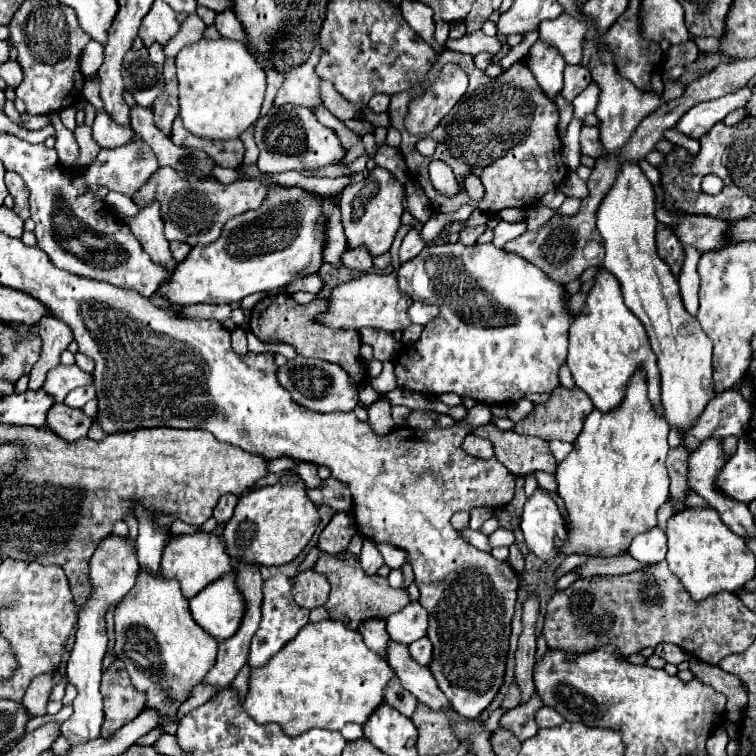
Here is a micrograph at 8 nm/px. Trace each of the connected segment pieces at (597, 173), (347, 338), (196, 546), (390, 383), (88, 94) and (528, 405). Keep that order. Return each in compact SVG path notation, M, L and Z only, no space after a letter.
M598 158L588 178L588 196L582 198L578 214L570 218L554 216L544 226L540 226L540 230L534 232L532 236L530 232L524 232L522 236L506 242L504 250L522 256L530 264L538 266L550 280L562 286L576 280L586 268L600 266L604 260L604 244L596 230L596 206L600 206L604 198L604 190L612 186L612 170L616 170L616 162L608 162L608 158Z
M288 294L266 296L264 300L260 300L252 308L250 330L262 342L266 342L268 338L276 338L276 340L280 340L284 344L292 344L300 356L320 358L320 360L330 360L330 362L342 364L346 368L346 372L352 378L356 378L356 382L360 382L364 378L364 372L366 372L364 364L362 364L362 360L358 356L360 334L356 330L350 330L350 328L328 328L328 326L320 324L318 320L314 320L319 313L327 310L328 305L328 300L324 300L324 298L314 298L310 304L300 306Z
M198 530L194 534L178 534L178 536L172 536L168 540L168 544L164 546L164 552L162 552L160 572L166 578L180 580L182 594L186 598L196 596L202 588L206 588L210 582L214 582L216 578L220 578L222 574L226 574L230 570L232 570L232 566L230 566L230 558L226 554L224 542L222 542L220 536L216 536L212 532Z
M384 362L384 370L378 378L372 378L370 386L378 392L378 394L386 394L390 390L394 390L396 384L396 374L394 374L394 364L392 362Z
M86 80L84 90L82 90L82 96L84 96L96 110L102 108L102 100L100 100L100 84L98 84L98 80Z
M520 400L520 402L516 402L516 404L510 404L508 406L508 418L512 420L512 422L518 422L518 420L522 420L530 410L532 410L532 402L528 402L528 400Z

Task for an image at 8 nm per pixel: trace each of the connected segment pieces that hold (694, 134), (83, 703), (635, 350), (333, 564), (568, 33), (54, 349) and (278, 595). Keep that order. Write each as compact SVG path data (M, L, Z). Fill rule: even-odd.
M744 88L736 94L728 94L724 98L712 100L712 102L704 102L704 104L696 104L692 106L682 118L680 122L674 126L678 132L698 140L702 134L706 134L716 122L724 120L724 116L736 108L746 106L750 98L750 90Z
M110 534L108 538L102 538L96 544L96 550L90 558L90 590L92 594L88 596L86 604L78 610L78 628L76 628L76 642L70 652L68 664L66 664L66 674L68 680L78 688L78 696L74 700L74 714L62 724L60 732L70 744L82 744L92 738L100 736L100 726L102 726L102 702L100 702L100 668L102 668L102 658L106 654L106 644L108 644L108 634L106 634L106 614L108 610L118 604L124 594L134 586L138 570L138 558L136 558L136 544L130 536L116 536Z
M602 268L594 276L594 286L586 296L586 304L570 324L570 346L568 346L566 364L572 372L576 386L582 388L590 396L594 406L602 412L608 412L620 404L626 382L638 368L644 368L648 374L646 376L648 398L662 414L660 376L658 376L656 356L650 348L642 322L628 310L628 306L622 300L618 280L606 268Z
M322 552L314 568L316 568L316 572L324 574L326 580L330 582L330 586L332 586L330 596L324 604L330 618L346 624L352 630L358 630L360 622L366 620L366 618L386 618L386 616L398 612L398 610L402 610L410 604L406 590L392 588L388 584L388 578L382 578L378 574L374 574L374 576L364 574L360 562L350 552L344 552L344 554Z
M560 14L554 20L544 20L538 26L538 40L556 48L566 64L580 64L584 34L586 24L568 14Z
M42 316L38 322L38 334L42 338L42 352L38 362L30 370L30 390L40 390L46 378L46 372L60 364L60 354L74 340L70 328L56 316Z
M276 574L272 578L268 578L264 582L264 602L262 602L262 622L258 632L252 638L252 648L250 648L250 660L248 664L252 668L262 666L264 662L268 662L268 658L272 658L272 654L276 654L276 650L280 650L280 646L284 646L290 638L294 638L298 634L298 630L308 622L308 614L310 610L300 608L294 598L292 598L292 582L290 578Z

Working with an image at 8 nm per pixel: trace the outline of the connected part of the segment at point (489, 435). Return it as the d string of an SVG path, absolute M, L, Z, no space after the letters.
M484 424L472 430L476 436L486 438L494 444L496 458L516 476L532 474L534 470L544 470L548 474L556 472L556 460L548 448L546 440L520 436L516 432L502 432L494 424Z

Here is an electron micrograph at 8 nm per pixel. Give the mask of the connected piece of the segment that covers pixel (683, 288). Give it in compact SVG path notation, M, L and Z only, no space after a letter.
M686 248L686 260L684 260L684 266L682 266L682 272L680 272L680 278L678 278L684 308L692 316L696 315L699 307L698 290L700 280L698 280L698 274L696 274L698 258L700 258L698 250Z

